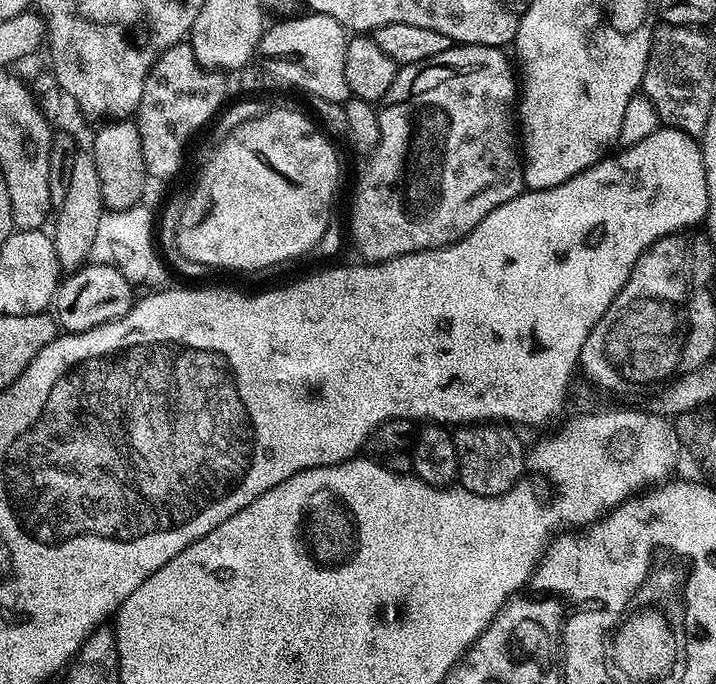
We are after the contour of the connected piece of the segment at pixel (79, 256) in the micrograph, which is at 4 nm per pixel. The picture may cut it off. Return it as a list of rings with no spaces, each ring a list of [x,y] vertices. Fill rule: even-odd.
[[[88,150],[77,151],[74,167],[70,170],[70,186],[66,186],[66,198],[62,198],[62,206],[55,209],[54,223],[50,228],[50,235],[54,242],[54,254],[63,271],[75,271],[87,263],[92,254],[98,222],[104,217],[105,211],[92,153]]]

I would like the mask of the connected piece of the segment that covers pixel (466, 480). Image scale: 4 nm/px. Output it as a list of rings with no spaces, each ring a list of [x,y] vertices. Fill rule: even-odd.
[[[481,422],[479,424],[466,424],[455,429],[452,441],[458,454],[460,463],[459,487],[467,492],[482,494],[483,496],[501,496],[509,492],[515,484],[521,483],[526,472],[526,444],[523,444],[514,433],[513,429],[504,422]]]

